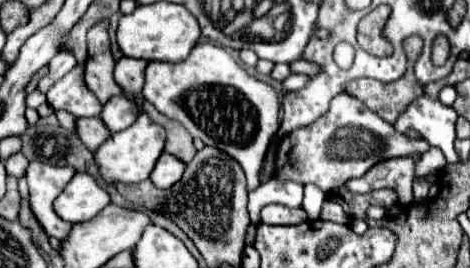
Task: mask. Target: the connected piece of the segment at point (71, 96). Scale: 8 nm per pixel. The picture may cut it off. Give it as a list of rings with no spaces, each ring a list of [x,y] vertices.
[[[76,64],[72,72],[68,72],[48,90],[46,96],[54,110],[72,112],[74,118],[100,116],[102,112],[102,104],[84,84],[84,64]]]

